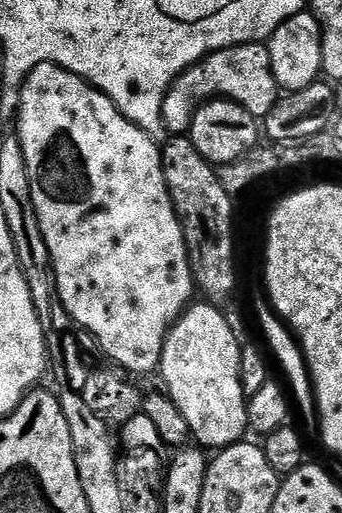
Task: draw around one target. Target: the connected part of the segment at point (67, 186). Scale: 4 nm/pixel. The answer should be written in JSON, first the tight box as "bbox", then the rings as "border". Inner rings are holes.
{"bbox":[17,63,197,375],"border":[[[42,63],[27,74],[27,80],[19,92],[19,128],[17,134],[21,141],[21,149],[25,157],[25,165],[29,169],[29,185],[32,186],[33,205],[36,207],[37,220],[40,222],[41,234],[49,249],[52,259],[53,273],[56,275],[57,293],[61,293],[61,301],[72,321],[88,331],[99,343],[99,351],[110,359],[114,366],[124,372],[132,371],[135,375],[147,375],[158,372],[159,362],[163,356],[163,346],[175,322],[183,316],[183,312],[192,306],[197,295],[197,280],[191,271],[191,262],[187,256],[187,242],[183,236],[183,224],[175,211],[173,201],[169,197],[169,189],[165,185],[163,172],[163,152],[160,144],[137,125],[133,125],[115,108],[115,103],[108,95],[103,95],[97,88],[86,83],[64,67],[55,63]]]}

